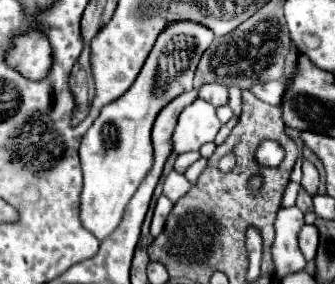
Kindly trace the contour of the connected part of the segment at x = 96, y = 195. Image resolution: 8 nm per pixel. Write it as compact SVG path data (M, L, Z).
M170 23L158 35L134 85L118 99L108 103L92 127L82 137L80 161L84 171L84 189L80 195L80 221L98 239L104 241L122 221L124 209L138 185L152 167L150 129L158 111L184 91L192 89L192 77L202 53L210 47L214 33L202 23Z

